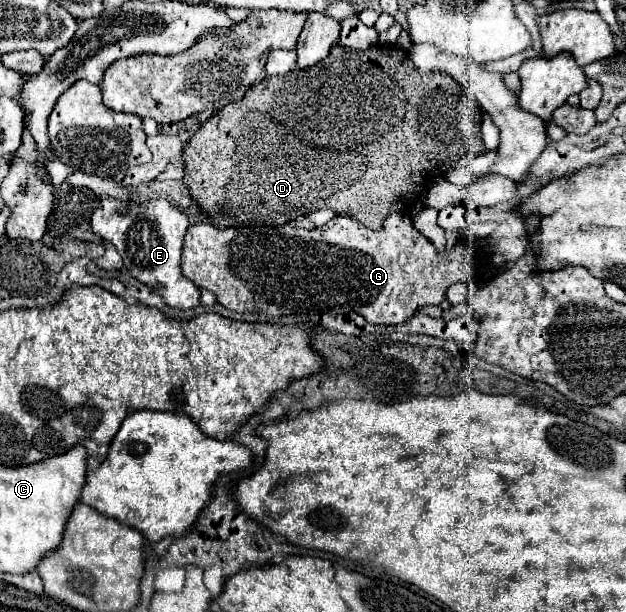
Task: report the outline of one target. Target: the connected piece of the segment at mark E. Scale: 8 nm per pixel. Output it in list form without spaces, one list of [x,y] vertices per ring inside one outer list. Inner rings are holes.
[[[101,199],[101,205],[91,217],[91,229],[105,243],[111,243],[121,255],[127,271],[143,285],[157,291],[173,309],[193,309],[199,305],[199,287],[181,273],[183,235],[189,227],[187,215],[169,201],[159,199],[151,203],[133,203],[129,215],[119,215],[117,207],[123,201]]]

